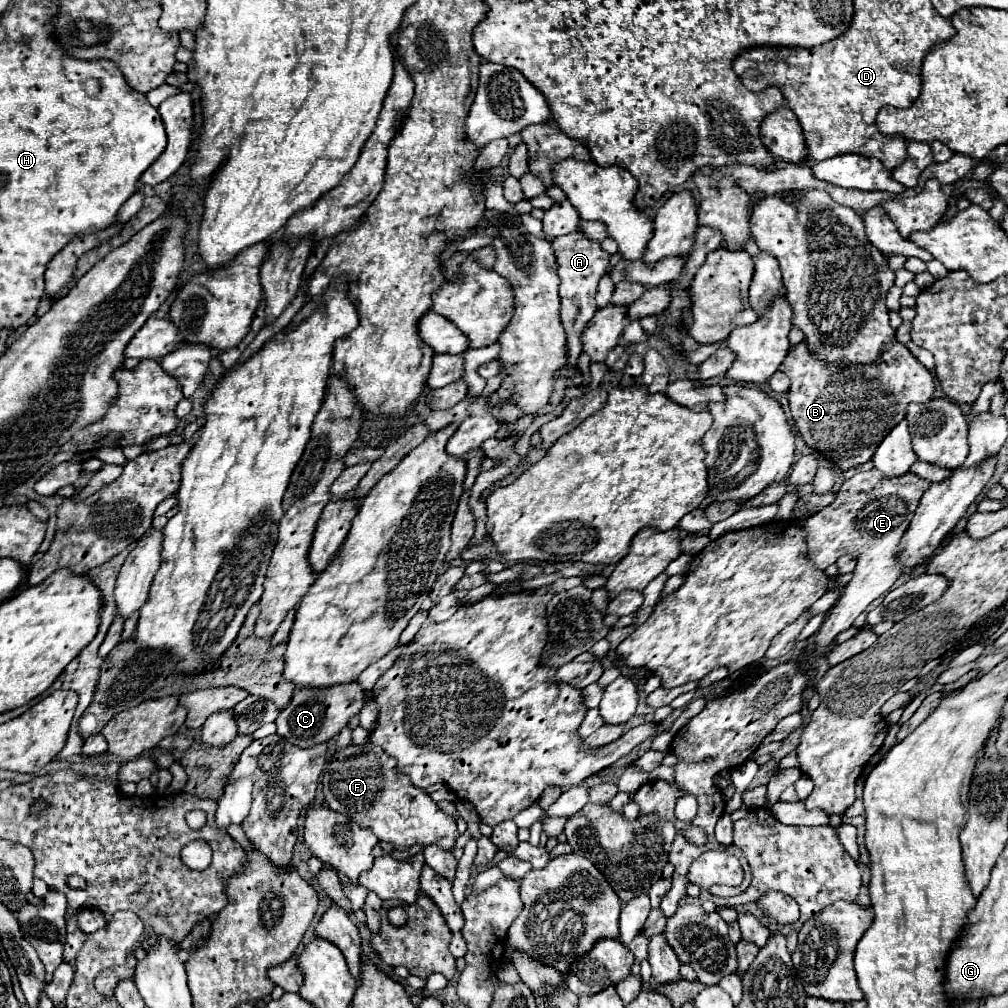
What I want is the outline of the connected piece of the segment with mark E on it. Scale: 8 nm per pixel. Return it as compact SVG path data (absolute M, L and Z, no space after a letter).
M877 469L861 471L841 485L837 499L829 507L809 517L803 525L807 531L807 557L818 569L825 570L845 554L853 555L857 561L853 579L843 589L841 599L827 613L821 629L813 635L813 647L819 655L827 653L831 641L841 631L849 629L855 617L863 613L873 599L885 595L901 577L901 563L897 559L901 551L899 543L929 485L929 481L915 473L905 473L903 477L881 477Z

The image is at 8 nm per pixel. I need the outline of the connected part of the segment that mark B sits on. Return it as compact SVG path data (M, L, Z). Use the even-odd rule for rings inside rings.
M805 341L799 345L793 345L785 361L781 363L781 369L785 375L791 379L791 389L789 389L789 409L795 421L797 431L805 439L805 443L819 451L825 459L835 463L839 469L847 471L851 467L857 467L865 461L869 461L877 449L877 445L885 439L889 429L893 429L907 413L909 403L927 403L935 395L935 383L931 373L909 353L905 345L899 341L891 341L885 345L881 351L881 357L869 365L857 365L857 363L829 363L819 357L813 357L809 353L809 347ZM849 405L875 405L871 409L857 409L857 411L871 411L871 413L857 413L855 419L837 419L843 413L849 413Z

